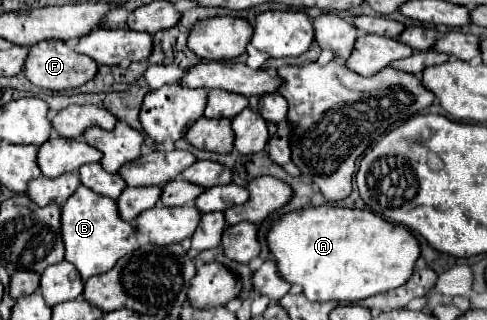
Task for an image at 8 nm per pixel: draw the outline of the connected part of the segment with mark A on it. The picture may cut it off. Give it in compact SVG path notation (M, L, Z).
M303 207L281 215L267 233L269 251L279 275L301 285L311 301L357 303L377 293L401 287L419 259L419 243L401 225L389 223L369 209L349 207Z

